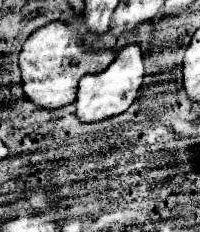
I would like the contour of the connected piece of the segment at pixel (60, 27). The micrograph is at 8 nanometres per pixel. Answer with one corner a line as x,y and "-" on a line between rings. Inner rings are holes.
52,21
40,29
36,29
20,51
20,69
22,69
22,87
28,99
32,99
38,107
56,109
72,103
76,99
78,81
86,73
104,71
116,57
114,49
90,49
74,31
72,23

